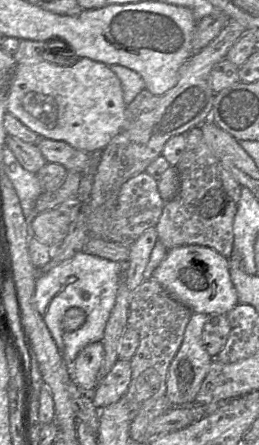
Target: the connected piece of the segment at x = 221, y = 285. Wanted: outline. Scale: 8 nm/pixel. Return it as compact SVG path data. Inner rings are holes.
M186 245L169 250L152 278L193 313L226 315L239 303L230 277L229 259L210 247Z

